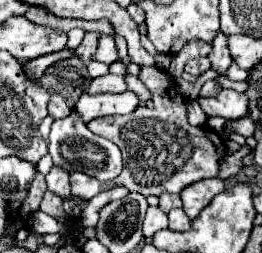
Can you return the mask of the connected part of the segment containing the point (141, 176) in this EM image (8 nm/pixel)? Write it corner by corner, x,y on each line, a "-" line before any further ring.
142,67
140,81
152,91
154,109
138,107
134,113
122,117
98,117
88,123
94,133
102,133
102,137
112,139
124,151
124,169
122,173
108,183
100,183
82,171
70,171
72,195
90,199
100,191
122,185
128,191
138,191
142,195
160,195
160,193
180,193
184,187
208,179
218,177
222,155
226,155
226,145
216,131
204,127
192,127
186,117
186,101
176,91
172,77
158,67

